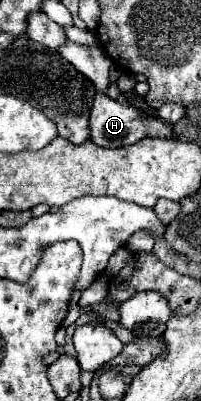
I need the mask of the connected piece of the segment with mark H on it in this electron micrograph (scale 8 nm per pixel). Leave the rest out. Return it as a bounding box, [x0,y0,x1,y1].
[89,94,147,148]

